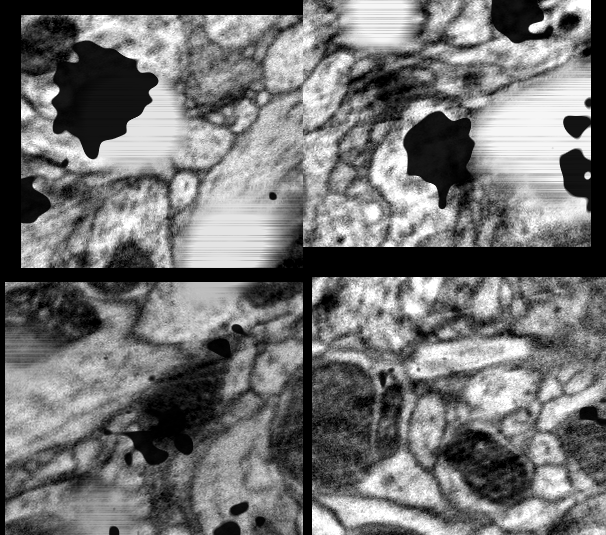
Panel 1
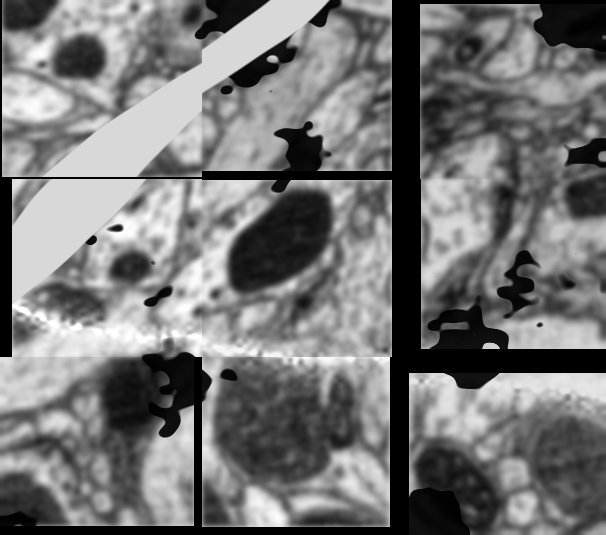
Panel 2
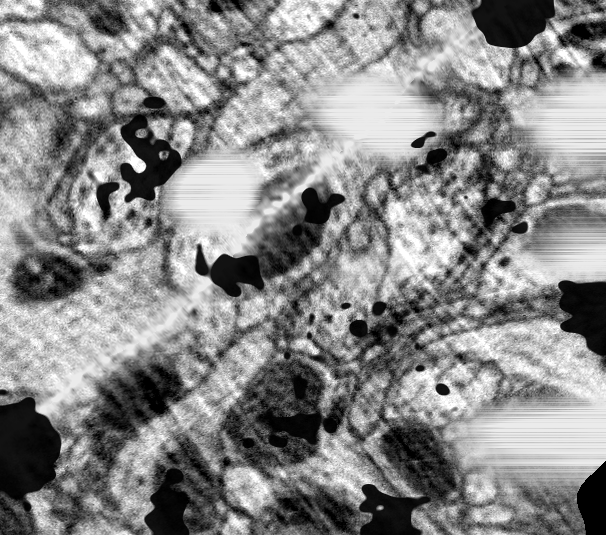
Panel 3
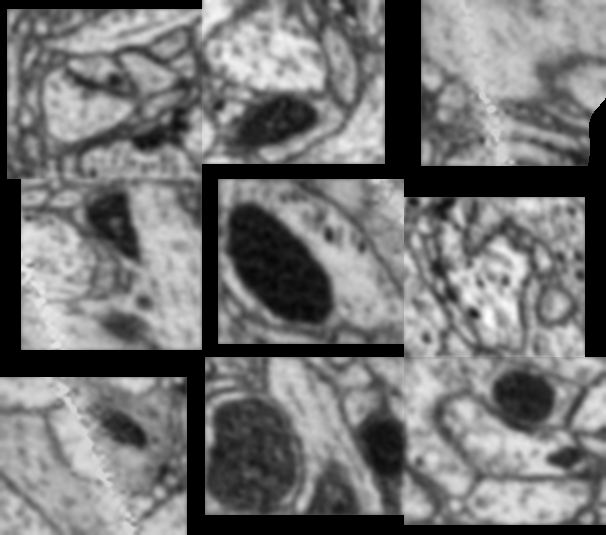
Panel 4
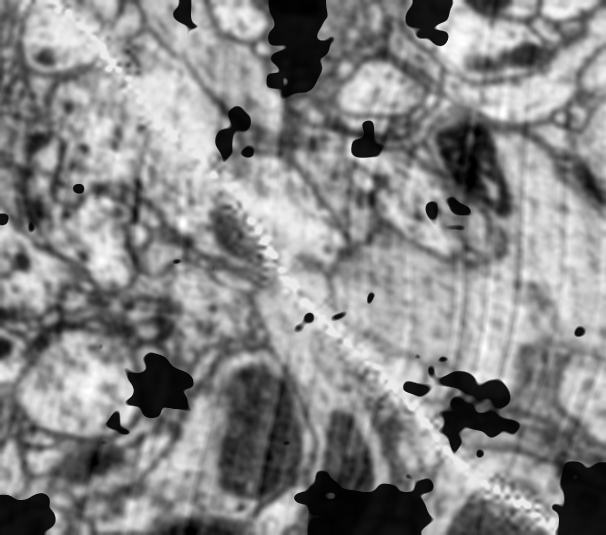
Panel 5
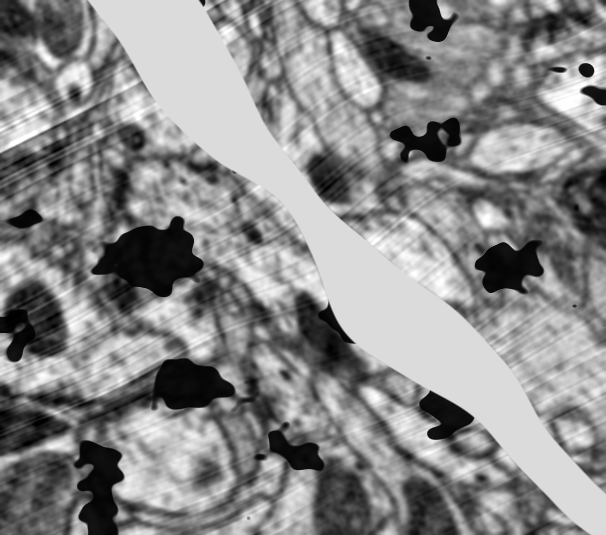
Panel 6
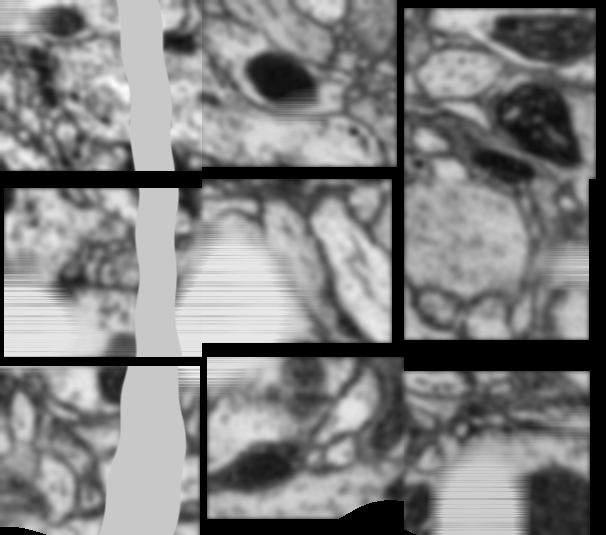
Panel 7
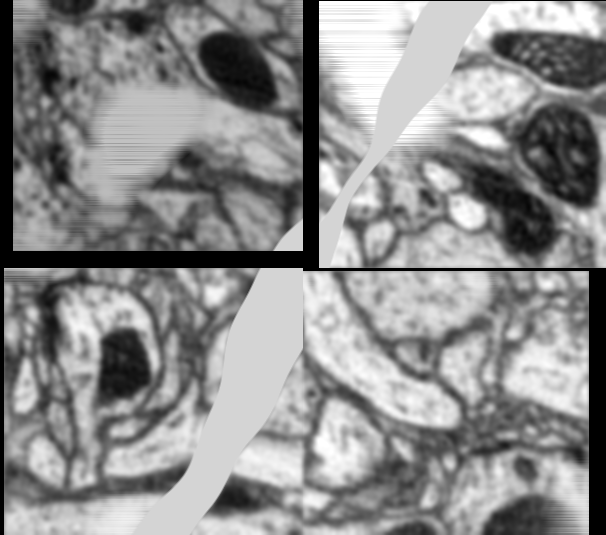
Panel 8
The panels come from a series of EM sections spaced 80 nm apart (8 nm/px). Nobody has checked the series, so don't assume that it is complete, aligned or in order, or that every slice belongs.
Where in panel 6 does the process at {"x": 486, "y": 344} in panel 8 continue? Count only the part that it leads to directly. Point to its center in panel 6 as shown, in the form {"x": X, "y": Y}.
{"x": 576, "y": 434}

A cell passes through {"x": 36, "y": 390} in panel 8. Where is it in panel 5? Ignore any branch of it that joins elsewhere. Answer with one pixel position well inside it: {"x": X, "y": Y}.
{"x": 10, "y": 475}

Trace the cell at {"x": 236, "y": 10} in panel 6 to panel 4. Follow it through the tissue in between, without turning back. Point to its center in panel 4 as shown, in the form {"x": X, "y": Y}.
{"x": 152, "y": 78}

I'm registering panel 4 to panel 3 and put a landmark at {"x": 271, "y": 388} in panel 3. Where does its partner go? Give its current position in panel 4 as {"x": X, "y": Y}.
{"x": 267, "y": 427}

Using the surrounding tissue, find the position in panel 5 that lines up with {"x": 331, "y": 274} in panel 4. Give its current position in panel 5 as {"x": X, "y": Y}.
{"x": 286, "y": 230}

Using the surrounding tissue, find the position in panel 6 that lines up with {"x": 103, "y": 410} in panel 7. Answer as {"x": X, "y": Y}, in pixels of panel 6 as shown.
{"x": 183, "y": 514}

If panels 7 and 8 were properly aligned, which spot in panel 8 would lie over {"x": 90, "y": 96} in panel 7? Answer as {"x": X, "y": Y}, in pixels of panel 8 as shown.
{"x": 92, "y": 82}

